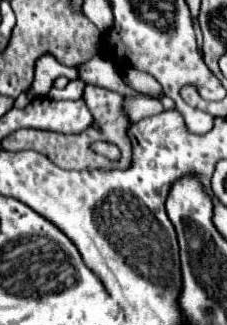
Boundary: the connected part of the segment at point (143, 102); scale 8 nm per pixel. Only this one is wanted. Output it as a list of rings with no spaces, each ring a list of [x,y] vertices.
[[[126,97],[126,101],[128,101],[126,111],[128,111],[128,117],[130,117],[132,123],[164,111],[160,101],[152,101],[148,97]]]

